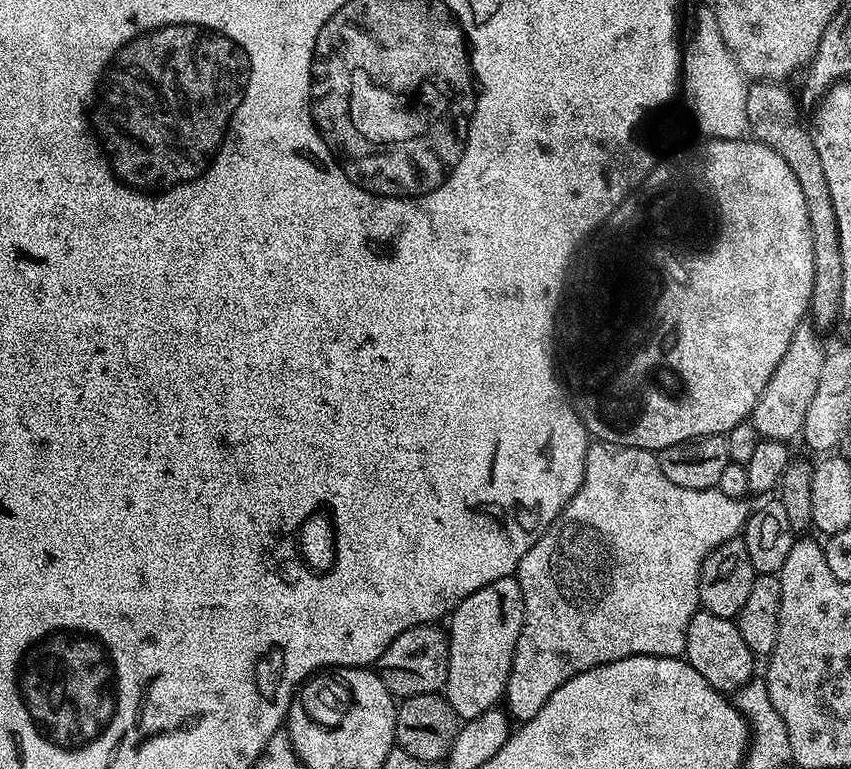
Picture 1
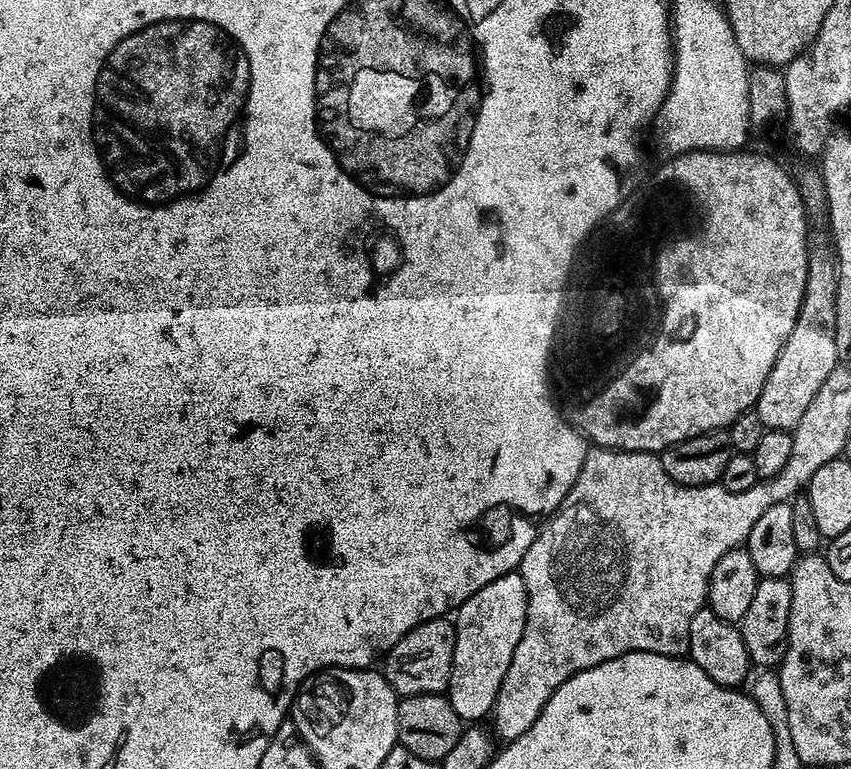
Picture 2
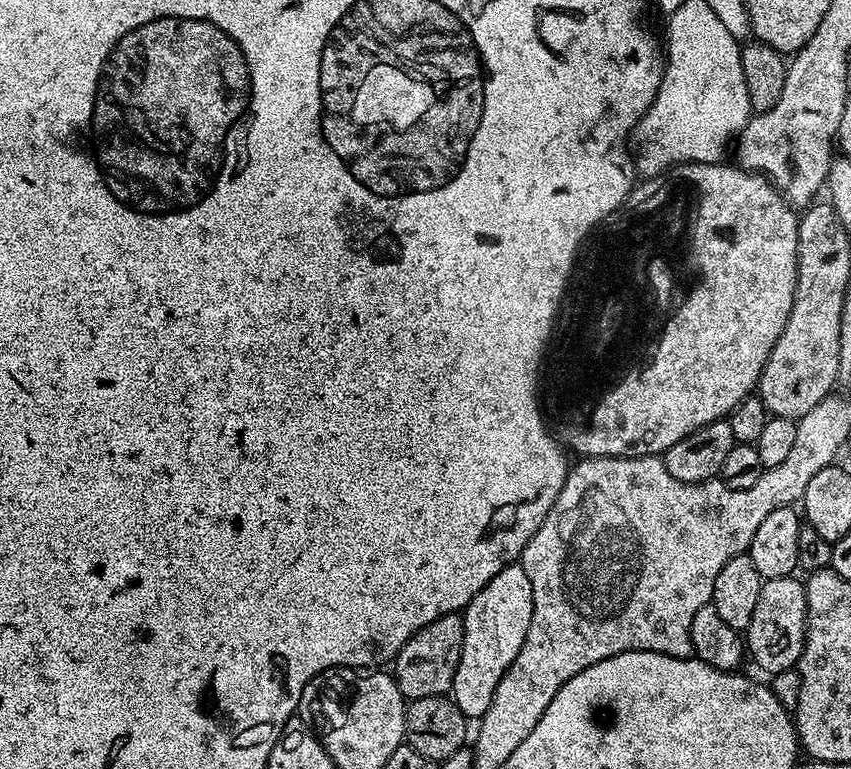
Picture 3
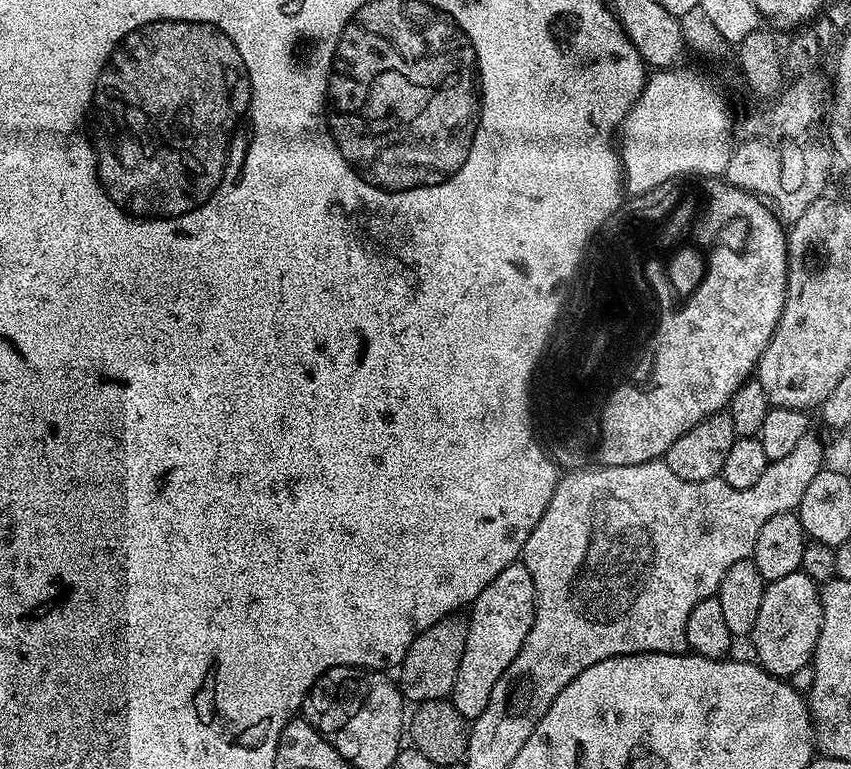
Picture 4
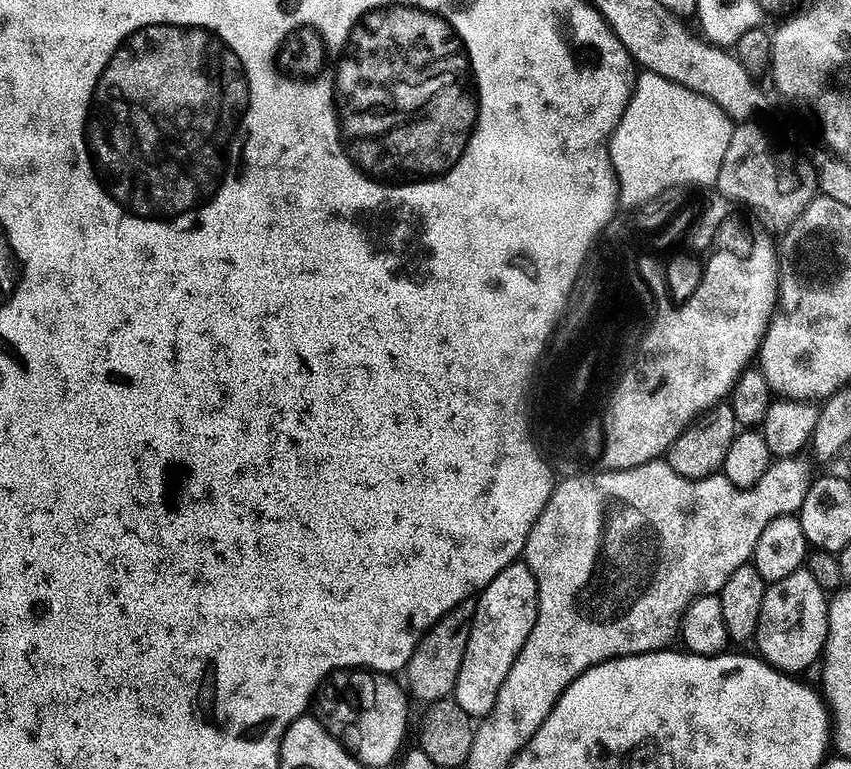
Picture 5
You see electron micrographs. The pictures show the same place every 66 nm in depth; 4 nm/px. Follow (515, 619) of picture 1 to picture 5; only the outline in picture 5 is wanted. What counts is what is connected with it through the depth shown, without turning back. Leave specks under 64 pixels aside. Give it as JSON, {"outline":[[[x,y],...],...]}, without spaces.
{"outline":[[[517,562],[498,573],[475,597],[475,602],[470,642],[466,642],[466,654],[462,654],[454,699],[466,715],[483,718],[494,706],[506,674],[510,674],[514,660],[522,646],[526,646],[526,638],[530,638],[530,630],[534,630],[538,618],[538,582],[534,582],[527,564]]]}

